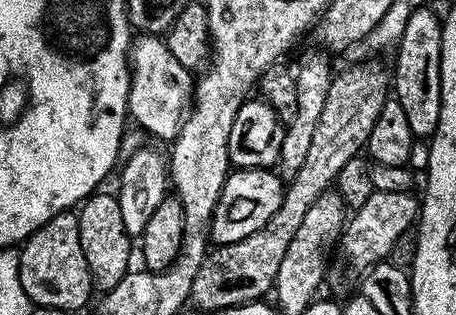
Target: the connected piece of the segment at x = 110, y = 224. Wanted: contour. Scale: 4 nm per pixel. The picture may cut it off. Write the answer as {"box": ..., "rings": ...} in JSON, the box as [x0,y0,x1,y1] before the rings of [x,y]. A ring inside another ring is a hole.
{"box":[79,191,133,294],"rings":[[[96,191],[82,202],[79,214],[79,230],[81,231],[81,251],[85,251],[85,263],[88,264],[94,288],[100,294],[109,292],[132,268],[131,245],[133,239],[125,231],[125,223],[121,220],[121,203],[114,192]]]}

